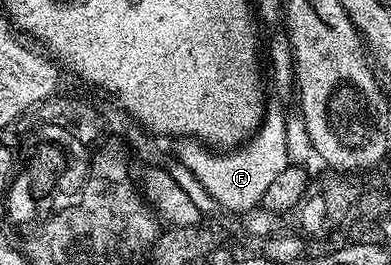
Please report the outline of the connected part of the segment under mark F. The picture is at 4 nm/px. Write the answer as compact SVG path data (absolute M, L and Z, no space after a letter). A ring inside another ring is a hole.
M266 112L262 124L242 143L228 153L212 153L204 144L189 136L180 136L171 148L176 162L181 163L200 181L207 193L221 208L242 215L255 206L260 206L268 186L291 164L286 145L286 114Z

